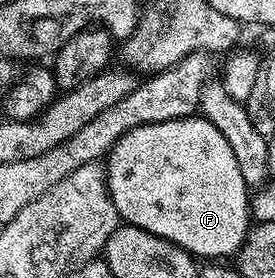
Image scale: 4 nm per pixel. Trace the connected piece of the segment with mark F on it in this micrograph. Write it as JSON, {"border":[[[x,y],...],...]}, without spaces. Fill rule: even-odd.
{"border":[[[192,115],[190,117],[182,117],[176,121],[162,121],[152,125],[142,125],[133,131],[129,131],[107,154],[105,172],[107,175],[107,192],[111,195],[111,202],[117,207],[120,218],[126,224],[136,225],[161,239],[172,241],[174,245],[180,245],[182,249],[196,258],[230,258],[239,252],[239,248],[242,247],[243,241],[247,238],[247,230],[249,228],[249,186],[245,183],[245,179],[241,179],[241,171],[237,168],[237,159],[233,155],[233,150],[229,148],[229,143],[225,143],[225,135],[221,135],[221,131],[217,131],[217,127],[213,127],[213,123],[209,123],[206,117],[202,115]]]}

